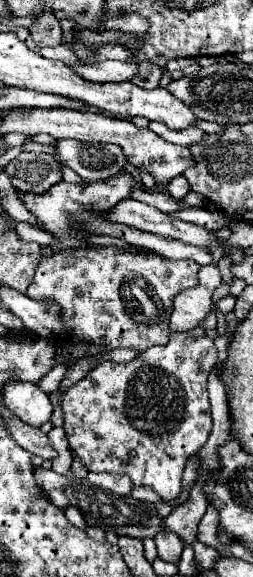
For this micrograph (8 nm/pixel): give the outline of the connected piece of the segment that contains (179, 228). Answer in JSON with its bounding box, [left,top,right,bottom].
[107,198,219,250]

